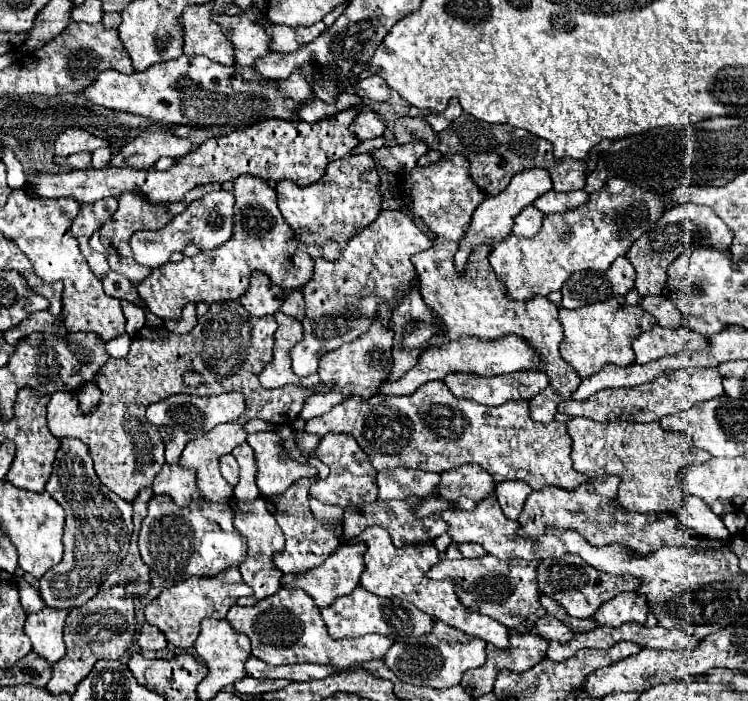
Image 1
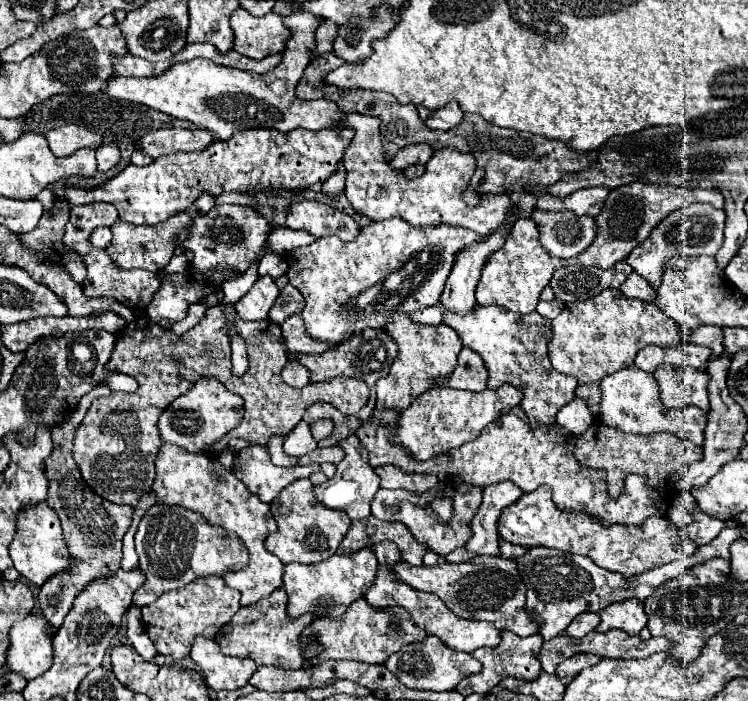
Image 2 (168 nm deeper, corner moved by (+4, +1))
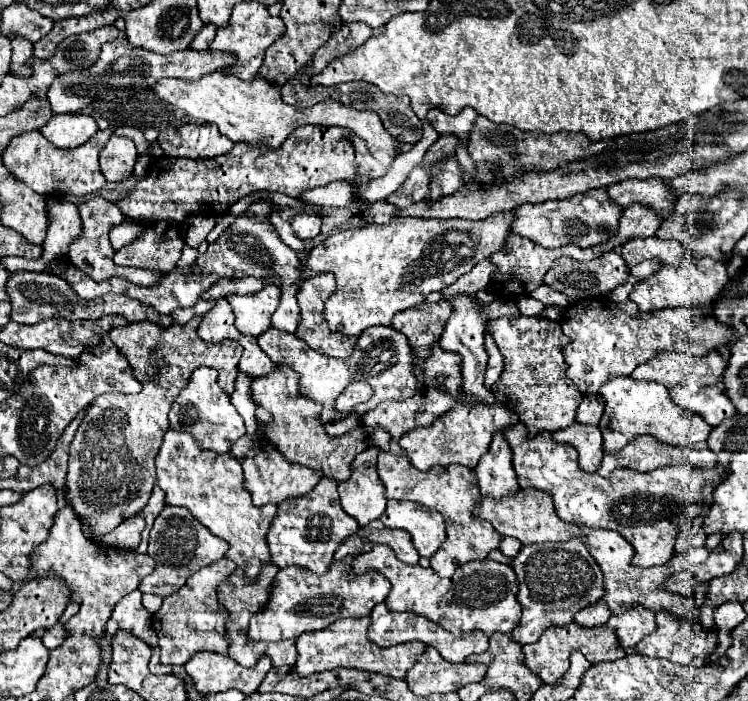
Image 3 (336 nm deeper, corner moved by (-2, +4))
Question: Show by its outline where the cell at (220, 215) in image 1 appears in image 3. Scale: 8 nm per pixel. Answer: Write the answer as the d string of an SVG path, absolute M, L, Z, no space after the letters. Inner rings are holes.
M236 216L234 222L218 236L216 242L208 246L204 254L198 256L198 260L187 268L175 268L172 272L167 272L159 280L154 288L144 288L144 286L132 286L132 282L122 280L122 278L110 278L104 282L90 282L82 270L72 266L70 262L64 262L58 268L58 276L70 282L70 286L78 292L80 298L102 298L104 294L130 294L130 298L138 298L138 302L146 302L146 306L154 306L158 314L170 314L178 308L190 308L200 300L200 294L208 290L214 282L222 278L248 278L248 276L280 276L282 278L282 308L278 308L272 316L272 326L284 332L296 332L298 318L300 318L300 308L296 302L296 292L298 292L298 282L300 282L300 258L298 254L282 242L278 236L278 230L270 220L260 220L254 216Z

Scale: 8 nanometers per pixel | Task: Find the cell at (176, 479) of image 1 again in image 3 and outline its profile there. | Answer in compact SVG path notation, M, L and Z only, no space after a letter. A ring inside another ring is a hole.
M168 430L156 456L156 474L156 482L164 490L166 502L188 508L192 516L198 518L210 532L214 532L218 538L224 538L230 544L226 558L230 558L244 572L248 582L254 582L260 576L262 566L270 564L266 534L278 508L276 504L260 508L252 504L252 498L244 486L240 462L232 458L232 454L200 450L194 438L186 432Z

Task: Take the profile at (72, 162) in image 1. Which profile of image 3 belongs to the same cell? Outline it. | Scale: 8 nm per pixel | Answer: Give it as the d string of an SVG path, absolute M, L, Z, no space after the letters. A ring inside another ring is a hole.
M32 130L30 134L20 134L18 138L12 138L6 150L2 152L2 162L6 162L6 170L18 178L18 182L30 186L42 196L62 198L62 196L86 196L96 190L100 190L106 180L98 166L98 154L112 136L112 130L100 130L96 136L92 136L86 144L74 150L60 150L52 146L42 132Z

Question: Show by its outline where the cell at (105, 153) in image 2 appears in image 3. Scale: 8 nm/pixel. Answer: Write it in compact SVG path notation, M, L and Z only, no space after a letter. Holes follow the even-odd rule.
M112 136L100 152L100 170L108 182L126 178L136 164L136 146L130 138Z

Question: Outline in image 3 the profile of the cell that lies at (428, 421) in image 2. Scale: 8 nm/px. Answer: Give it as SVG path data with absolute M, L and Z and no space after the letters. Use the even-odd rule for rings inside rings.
M458 402L452 410L442 414L434 426L414 428L408 430L400 438L400 446L408 452L410 462L418 470L428 470L432 466L448 466L448 464L462 464L474 468L478 458L488 450L492 436L510 424L514 424L518 416L504 404L496 402L494 406L482 406L480 402Z

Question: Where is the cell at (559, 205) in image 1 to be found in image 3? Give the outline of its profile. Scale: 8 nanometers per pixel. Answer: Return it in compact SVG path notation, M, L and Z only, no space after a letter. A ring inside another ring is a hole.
M660 178L624 180L608 186L606 192L608 192L608 198L622 208L630 206L632 202L642 202L654 208L658 214L662 214L662 218L666 218L674 210L674 204L678 200L670 194L670 190L666 188L666 182Z

